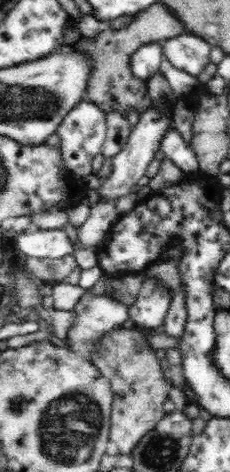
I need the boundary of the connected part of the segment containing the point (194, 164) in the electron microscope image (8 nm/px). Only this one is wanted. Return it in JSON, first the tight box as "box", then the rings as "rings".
{"box":[160,130,199,174],"rings":[[[171,130],[165,134],[160,149],[165,153],[165,157],[185,174],[197,173],[199,162],[196,153],[177,130]]]}

